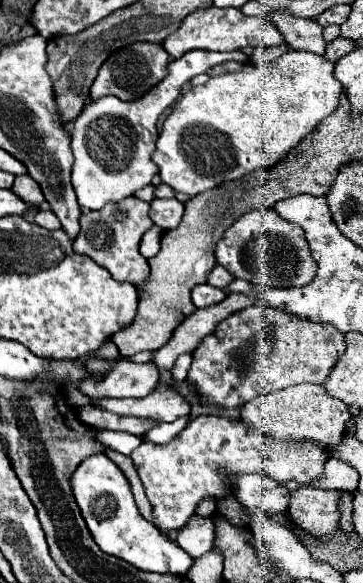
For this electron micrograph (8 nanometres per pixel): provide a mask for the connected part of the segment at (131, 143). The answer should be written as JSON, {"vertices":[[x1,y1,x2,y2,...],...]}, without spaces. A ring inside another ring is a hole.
{"vertices":[[189,51,187,55,183,55,183,59,175,59,169,63,169,75,157,87,153,87,143,99,121,101,115,97,103,97,89,103,69,127,71,149,75,155,71,181,79,207,95,211,101,209,105,203,119,203,121,199,133,197,139,189,151,185,151,179,159,173,159,167,151,161,151,153,155,151,157,141,159,115,177,101,181,87,195,75,207,73,211,67,225,61,245,63,247,59,249,57,241,51],[87,143,93,143,93,157,87,149]]}

